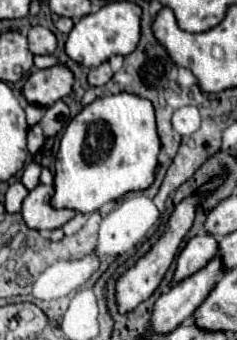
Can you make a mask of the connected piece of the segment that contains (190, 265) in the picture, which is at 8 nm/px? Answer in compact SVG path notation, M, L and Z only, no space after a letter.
M202 233L192 237L186 247L182 249L182 253L178 255L178 265L176 265L176 273L174 273L174 281L180 281L192 273L196 273L198 269L202 269L214 255L218 253L218 241L214 235L210 233Z

